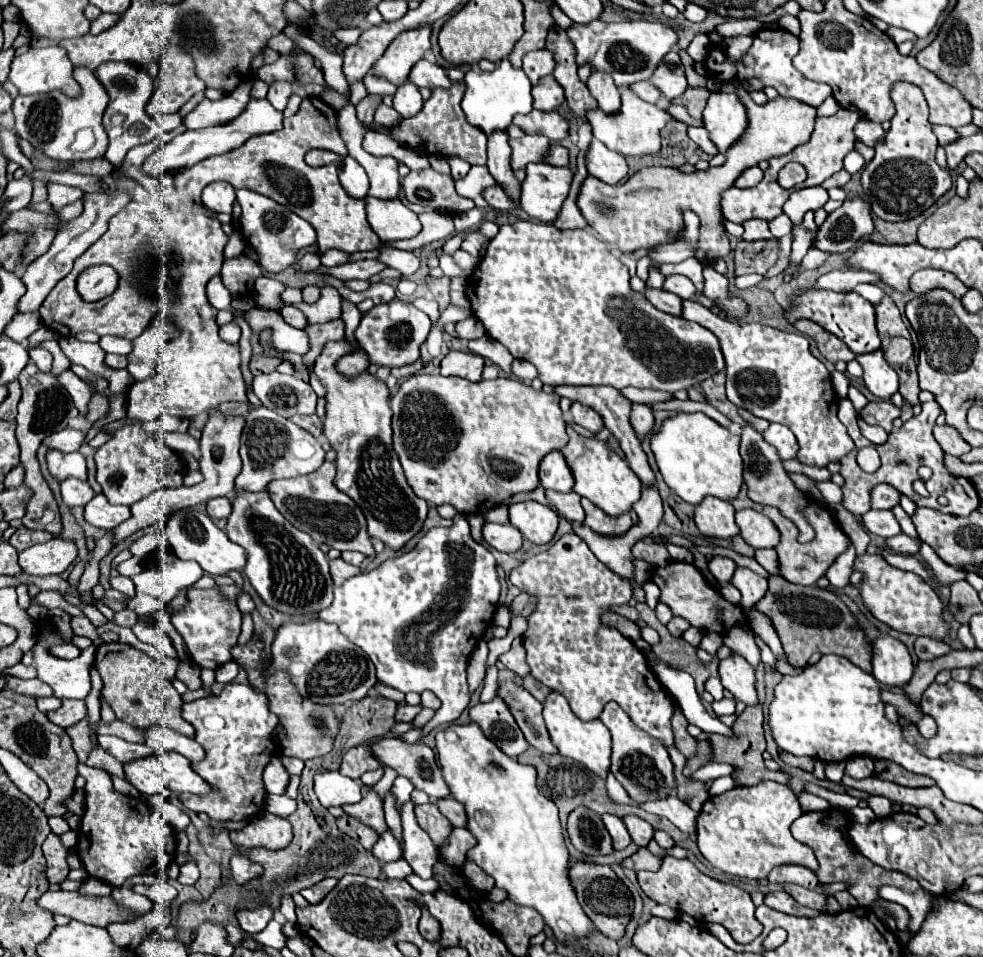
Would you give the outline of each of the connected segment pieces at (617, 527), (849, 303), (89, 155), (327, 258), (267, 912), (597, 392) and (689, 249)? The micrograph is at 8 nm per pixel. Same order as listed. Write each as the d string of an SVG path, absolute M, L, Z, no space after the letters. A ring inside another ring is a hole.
M581 499L581 505L587 513L583 523L587 523L587 527L591 527L593 531L599 531L601 535L623 535L623 531L627 531L631 525L637 523L637 515L633 515L633 511L623 513L619 517L611 517L599 511L599 507L595 507L589 499Z
M811 285L803 293L793 295L789 299L789 307L783 309L783 315L785 315L787 323L791 323L791 325L799 319L809 319L813 323L819 323L825 331L837 335L855 355L871 353L871 351L881 347L881 339L879 339L877 329L875 329L875 309L873 309L873 305L853 291L835 293L835 291L827 291L827 289L815 289Z
M75 67L73 79L81 87L81 95L71 99L61 91L19 95L13 101L15 133L27 139L43 155L57 161L79 161L79 159L101 159L107 150L108 137L102 124L102 117L109 102L109 96L96 78L94 70Z
M325 251L325 255L321 255L321 263L323 267L337 267L337 265L345 265L349 261L349 253L343 251Z
M261 905L253 911L237 911L237 921L239 921L239 927L245 931L245 933L251 933L251 935L257 935L265 929L265 925L273 919L273 909L269 905Z
M559 385L559 387L555 387L555 393L557 393L559 397L567 397L567 399L571 399L571 401L579 401L579 403L583 403L583 405L593 407L595 411L599 411L599 415L601 415L603 421L605 421L605 427L619 439L619 445L621 445L621 449L623 449L623 453L625 453L625 459L627 459L631 471L633 471L633 473L639 477L639 481L643 483L643 487L653 487L653 485L655 485L655 475L653 475L653 471L651 471L651 467L649 467L649 463L647 463L647 457L645 457L645 453L643 453L643 449L641 449L641 439L637 437L637 433L633 431L631 421L629 421L629 413L631 413L631 401L629 401L629 399L625 399L625 397L623 397L619 391L615 391L613 387L591 387L591 385L585 385L585 387Z
M683 211L683 223L685 223L685 227L677 241L659 245L649 253L649 257L655 263L675 263L675 261L695 257L693 249L697 247L697 239L699 239L699 225L701 225L699 217L693 211Z

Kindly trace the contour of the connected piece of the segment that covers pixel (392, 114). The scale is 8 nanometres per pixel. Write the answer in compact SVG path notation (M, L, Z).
M379 105L377 111L375 111L375 125L377 127L395 127L399 121L403 121L403 117L393 109L393 107L387 107L387 105Z

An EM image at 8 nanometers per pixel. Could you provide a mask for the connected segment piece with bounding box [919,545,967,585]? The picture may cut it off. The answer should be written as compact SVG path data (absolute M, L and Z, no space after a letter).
M921 547L919 555L923 557L923 561L929 565L929 569L933 571L933 575L943 583L943 585L951 585L953 581L960 581L965 579L965 571L959 571L945 563L938 555L931 549L931 547Z

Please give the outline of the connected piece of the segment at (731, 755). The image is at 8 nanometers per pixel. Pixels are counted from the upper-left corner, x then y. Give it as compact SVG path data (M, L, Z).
M761 705L747 707L737 717L733 727L735 727L734 737L709 735L709 741L711 741L711 761L715 761L715 763L729 763L735 769L733 775L731 775L735 779L735 785L757 785L757 783L767 780L788 785L790 776L787 773L783 771L769 771L763 765L761 753L765 751L765 737L763 737L763 709L761 709Z

